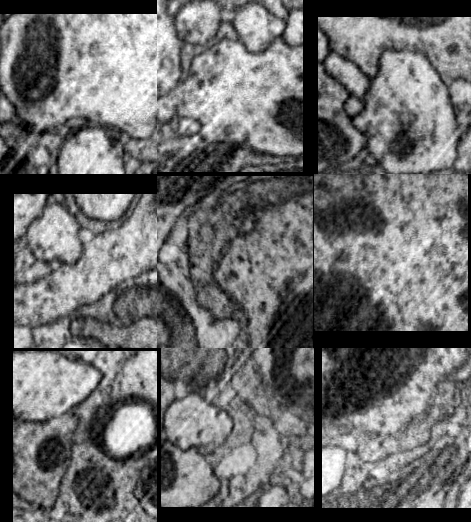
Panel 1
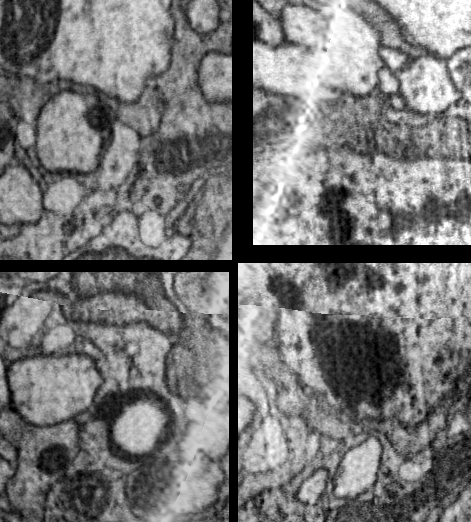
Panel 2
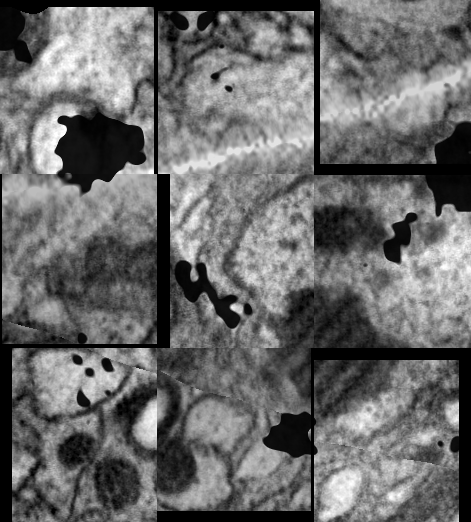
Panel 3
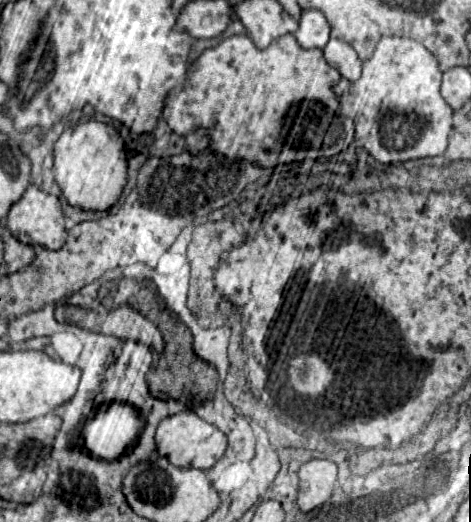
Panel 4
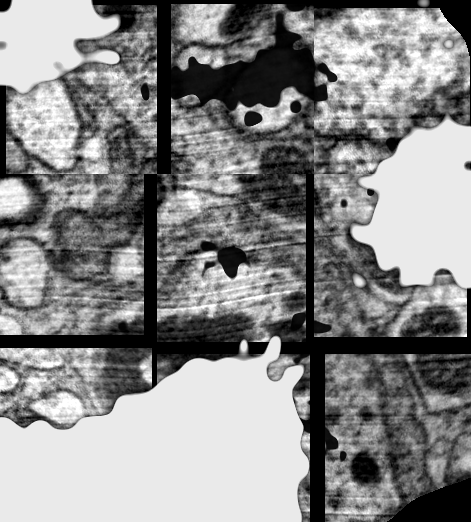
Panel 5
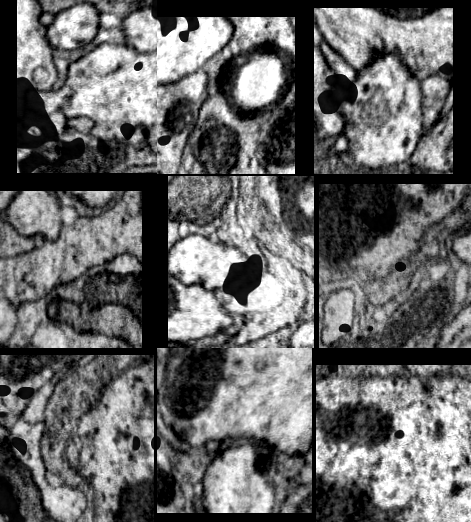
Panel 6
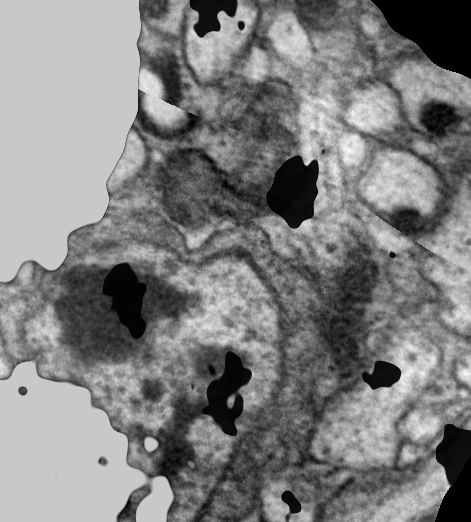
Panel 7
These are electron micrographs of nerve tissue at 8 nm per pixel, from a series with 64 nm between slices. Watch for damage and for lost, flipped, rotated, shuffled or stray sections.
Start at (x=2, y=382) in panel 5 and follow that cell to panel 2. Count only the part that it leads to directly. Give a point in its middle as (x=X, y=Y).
(x=312, y=489)

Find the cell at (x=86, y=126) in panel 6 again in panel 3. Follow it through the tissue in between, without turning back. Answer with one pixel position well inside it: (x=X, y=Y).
(x=211, y=129)

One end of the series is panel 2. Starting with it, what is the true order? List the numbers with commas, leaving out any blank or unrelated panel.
2, 7, 3, 6, 1, 4, 5

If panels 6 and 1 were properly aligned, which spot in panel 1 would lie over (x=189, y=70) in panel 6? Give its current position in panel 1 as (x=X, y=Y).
(x=60, y=408)

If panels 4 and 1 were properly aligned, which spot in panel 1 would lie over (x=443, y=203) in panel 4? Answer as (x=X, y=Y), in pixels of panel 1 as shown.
(x=443, y=183)

